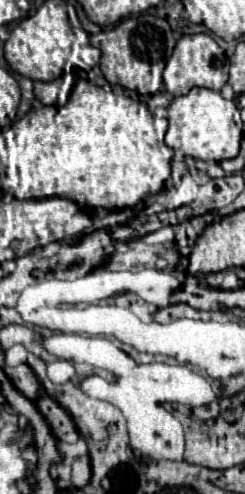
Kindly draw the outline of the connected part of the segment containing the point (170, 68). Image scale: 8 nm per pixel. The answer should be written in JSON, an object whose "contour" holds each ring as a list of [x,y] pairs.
{"contour":[[[191,34],[177,40],[175,50],[163,70],[163,84],[171,96],[185,96],[191,88],[201,86],[209,90],[221,90],[227,82],[229,60],[219,44],[209,34]]]}

